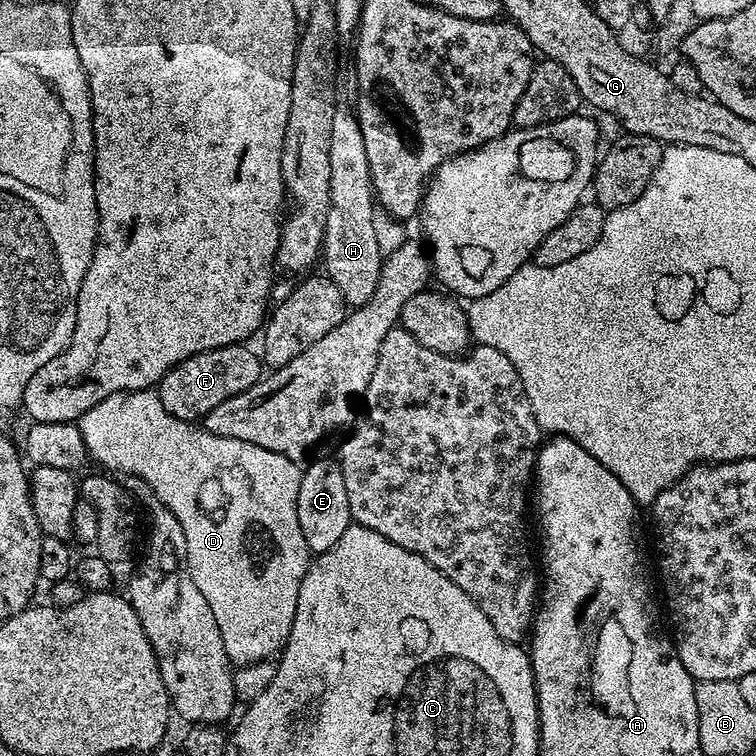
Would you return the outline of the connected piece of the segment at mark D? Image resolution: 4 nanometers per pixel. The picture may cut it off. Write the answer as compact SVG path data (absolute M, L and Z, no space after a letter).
M152 390L114 394L98 402L98 406L94 406L85 416L81 416L78 425L85 445L88 447L88 454L100 457L105 464L111 464L114 468L125 468L128 472L136 472L140 476L147 477L153 487L158 488L158 492L174 508L176 508L176 498L180 498L180 490L184 488L184 494L182 494L184 510L178 508L178 512L182 516L180 528L186 534L188 572L194 578L194 586L202 590L202 598L206 598L210 610L214 610L214 622L218 622L218 630L222 634L222 646L226 646L226 654L236 666L273 659L288 642L288 635L292 629L294 614L298 606L298 590L302 586L302 578L310 563L306 537L302 535L302 526L298 526L298 486L300 485L301 465L280 453L262 449L261 446L256 446L251 442L238 441L232 437L216 437L203 426L174 418L174 414L170 414L166 406L162 406L159 395Z

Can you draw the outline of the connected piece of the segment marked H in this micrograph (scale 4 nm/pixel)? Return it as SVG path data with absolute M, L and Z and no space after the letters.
M344 100L337 101L334 118L331 119L330 204L321 248L322 265L325 266L323 269L325 275L341 290L345 303L351 307L360 307L377 290L383 255L374 232L376 199L360 121L356 117L355 109L344 103Z

